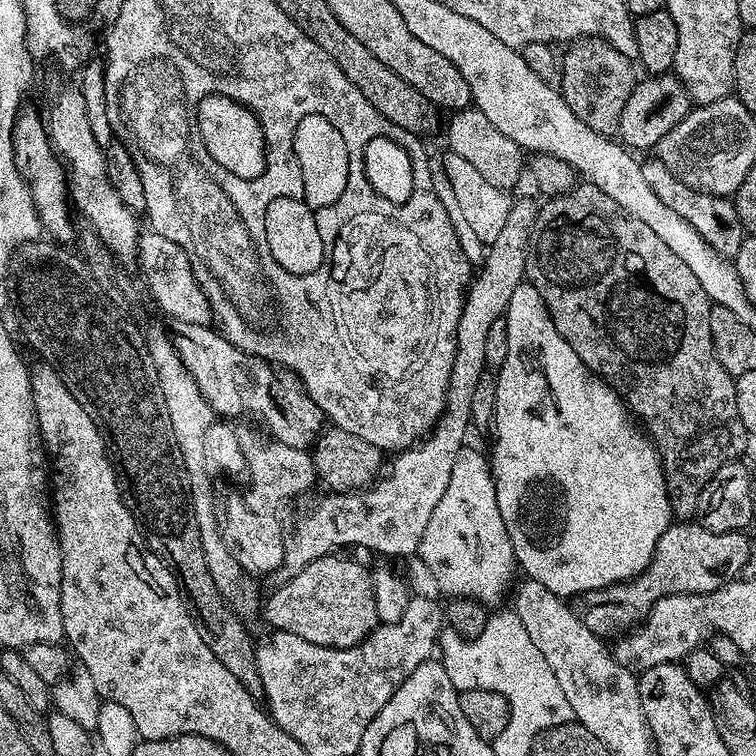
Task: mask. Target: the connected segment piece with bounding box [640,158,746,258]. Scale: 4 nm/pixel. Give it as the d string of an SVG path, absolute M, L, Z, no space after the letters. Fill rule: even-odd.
M649 158L648 161L645 159L640 169L646 182L650 182L650 190L654 190L654 194L658 194L658 198L662 198L670 210L680 214L719 256L734 258L738 254L738 246L742 246L746 233L742 222L738 222L736 205L729 197L706 194L686 186L686 182L670 174L664 163L655 158Z

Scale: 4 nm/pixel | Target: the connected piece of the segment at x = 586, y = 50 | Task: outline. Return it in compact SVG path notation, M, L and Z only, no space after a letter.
M581 36L571 41L563 52L558 68L558 91L566 106L570 106L578 119L590 126L590 130L609 138L615 137L620 130L626 98L630 98L638 82L638 75L632 69L635 68L634 61L626 58L626 54L618 54L610 42L597 36Z

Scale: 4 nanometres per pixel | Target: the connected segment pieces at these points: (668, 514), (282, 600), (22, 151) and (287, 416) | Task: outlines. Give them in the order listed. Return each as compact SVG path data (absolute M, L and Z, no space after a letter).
M525 282L515 288L514 295L508 303L506 319L508 321L506 362L495 373L496 441L492 444L492 452L490 451L490 463L498 494L498 510L502 514L502 522L506 522L506 534L510 534L519 571L524 572L523 575L529 580L542 582L546 590L561 598L580 595L583 597L587 593L608 588L611 584L623 584L625 580L632 580L638 573L644 572L648 563L652 561L652 555L656 553L658 546L658 538L662 538L662 534L674 520L664 481L664 467L660 464L656 446L638 427L637 421L630 415L624 401L616 395L615 390L605 380L595 376L586 366L586 362L582 362L582 358L574 354L574 346L570 346L570 342L566 342L566 338L558 334L558 326L554 326L550 310L535 286Z
M329 554L318 558L316 561L310 562L301 570L296 577L290 578L288 581L281 583L276 589L277 592L269 598L265 604L262 604L262 612L264 608L264 616L273 625L271 626L278 632L289 632L290 634L298 634L298 638L306 638L306 642L314 642L318 646L330 646L331 648L349 648L358 642L362 642L371 632L378 627L380 619L378 618L378 606L374 602L374 586L372 585L372 572L364 569L356 560L347 560L344 554Z
M21 111L20 117L12 127L14 162L24 175L24 181L28 183L41 229L53 241L61 242L60 240L68 240L72 236L72 216L68 213L70 193L66 168L52 147L45 121L41 117L39 120L34 113L28 111Z
M194 325L186 332L188 333L175 345L176 354L184 363L185 370L196 379L198 390L206 398L206 402L210 402L210 406L219 417L229 418L228 416L240 416L243 412L253 412L268 426L267 431L273 440L280 440L286 446L307 450L315 445L317 436L325 427L326 417L320 411L320 407L312 401L310 394L306 394L297 377L287 370L277 370L262 358L247 356L241 348L235 348L215 327Z

